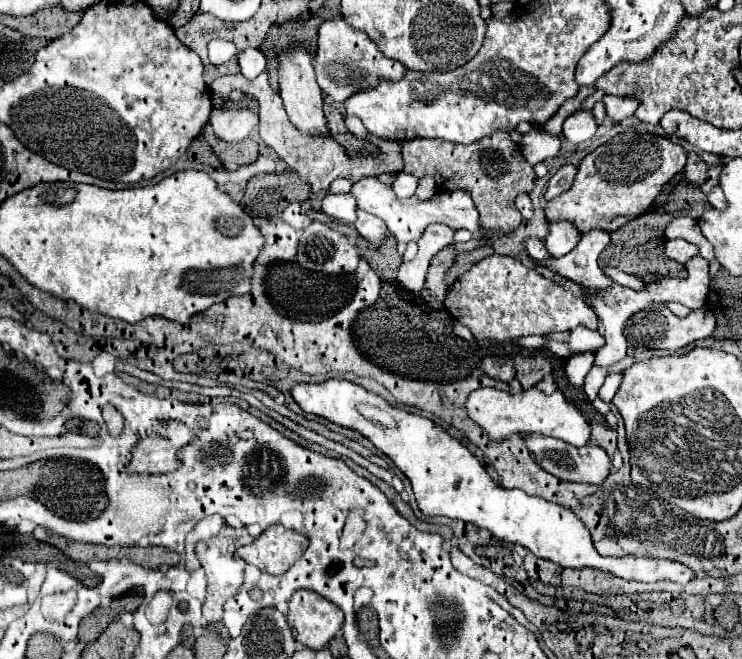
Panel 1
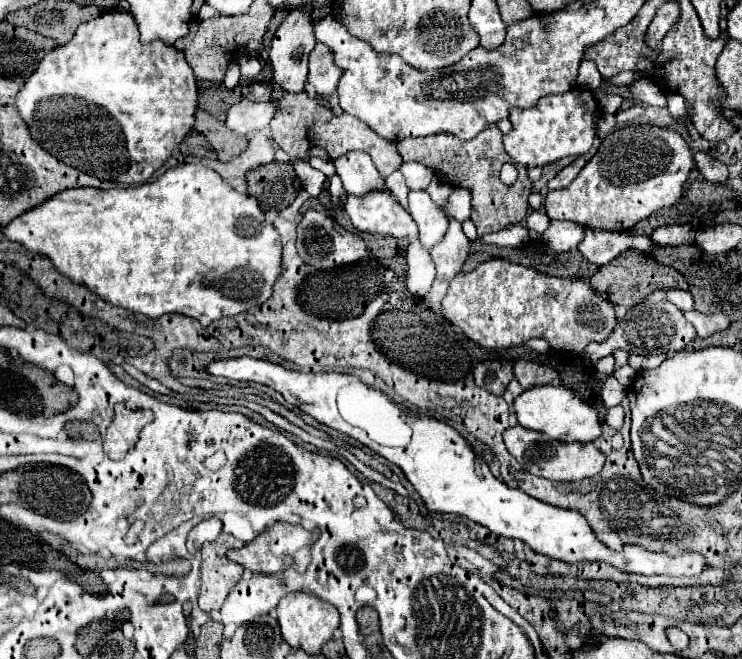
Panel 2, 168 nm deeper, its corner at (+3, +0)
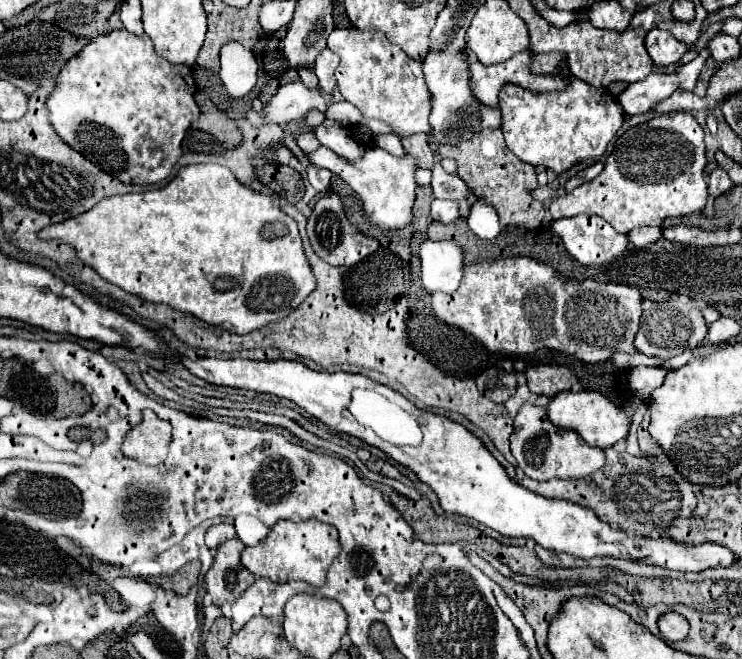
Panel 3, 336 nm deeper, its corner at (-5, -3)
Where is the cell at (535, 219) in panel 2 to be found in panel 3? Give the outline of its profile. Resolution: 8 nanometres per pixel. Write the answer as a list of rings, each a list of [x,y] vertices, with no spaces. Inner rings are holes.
[[[577,215],[569,219],[557,219],[549,225],[543,225],[543,229],[551,235],[559,235],[567,247],[567,251],[581,263],[581,265],[605,265],[615,261],[619,255],[625,253],[629,247],[629,237],[623,233],[617,233],[605,219],[599,219],[595,215]]]

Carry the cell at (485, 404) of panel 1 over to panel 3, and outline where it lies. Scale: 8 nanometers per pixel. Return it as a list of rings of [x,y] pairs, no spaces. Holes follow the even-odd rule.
[[[561,391],[559,395],[551,397],[547,405],[547,415],[555,427],[575,431],[589,445],[601,449],[615,445],[629,431],[629,419],[625,417],[625,413],[597,391]]]

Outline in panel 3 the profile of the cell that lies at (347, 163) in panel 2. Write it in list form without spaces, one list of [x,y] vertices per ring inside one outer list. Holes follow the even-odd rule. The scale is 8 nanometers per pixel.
[[[325,119],[317,129],[315,135],[319,139],[321,145],[329,147],[331,151],[335,151],[337,155],[341,155],[343,159],[361,159],[365,155],[365,147],[357,141],[353,141],[347,135],[347,129],[337,123],[337,121],[329,121]]]

